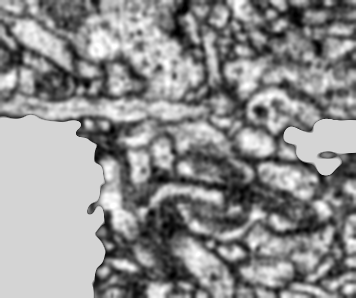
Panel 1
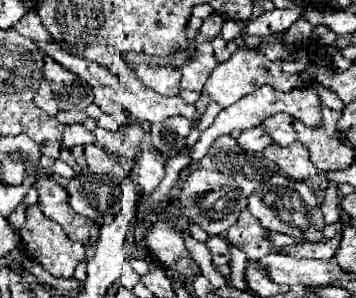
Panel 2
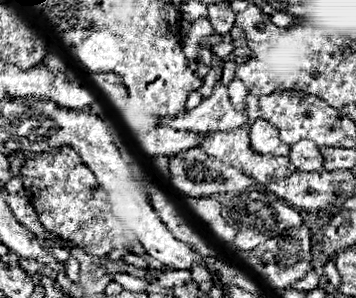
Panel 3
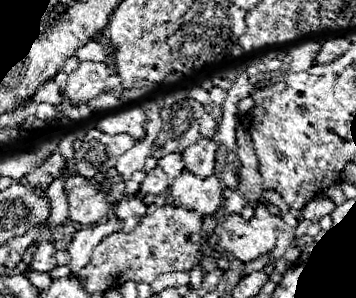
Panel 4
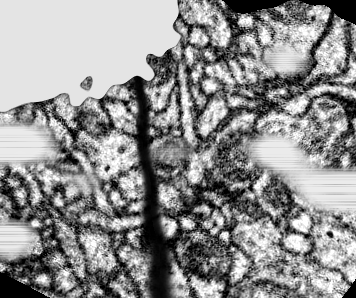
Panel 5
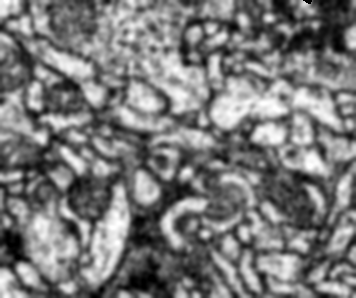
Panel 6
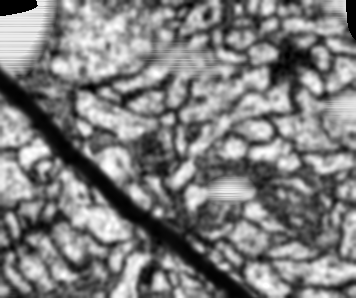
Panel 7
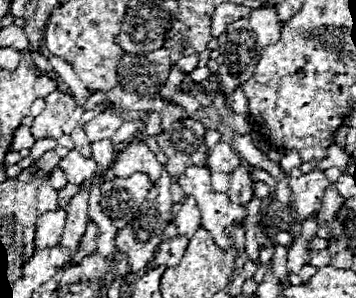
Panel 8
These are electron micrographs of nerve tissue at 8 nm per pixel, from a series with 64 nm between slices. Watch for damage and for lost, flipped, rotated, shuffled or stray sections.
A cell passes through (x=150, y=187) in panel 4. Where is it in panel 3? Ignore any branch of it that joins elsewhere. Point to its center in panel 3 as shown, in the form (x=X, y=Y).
(x=305, y=155)

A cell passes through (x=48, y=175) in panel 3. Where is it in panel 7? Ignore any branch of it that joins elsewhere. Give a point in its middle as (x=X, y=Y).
(x=76, y=246)

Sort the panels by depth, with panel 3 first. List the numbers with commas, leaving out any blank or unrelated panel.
3, 1, 6, 2, 7, 5, 8, 4

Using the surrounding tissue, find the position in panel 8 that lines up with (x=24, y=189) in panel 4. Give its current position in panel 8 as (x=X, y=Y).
(x=75, y=271)

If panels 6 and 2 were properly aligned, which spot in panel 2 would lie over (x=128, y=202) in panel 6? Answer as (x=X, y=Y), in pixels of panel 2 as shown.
(x=134, y=176)

